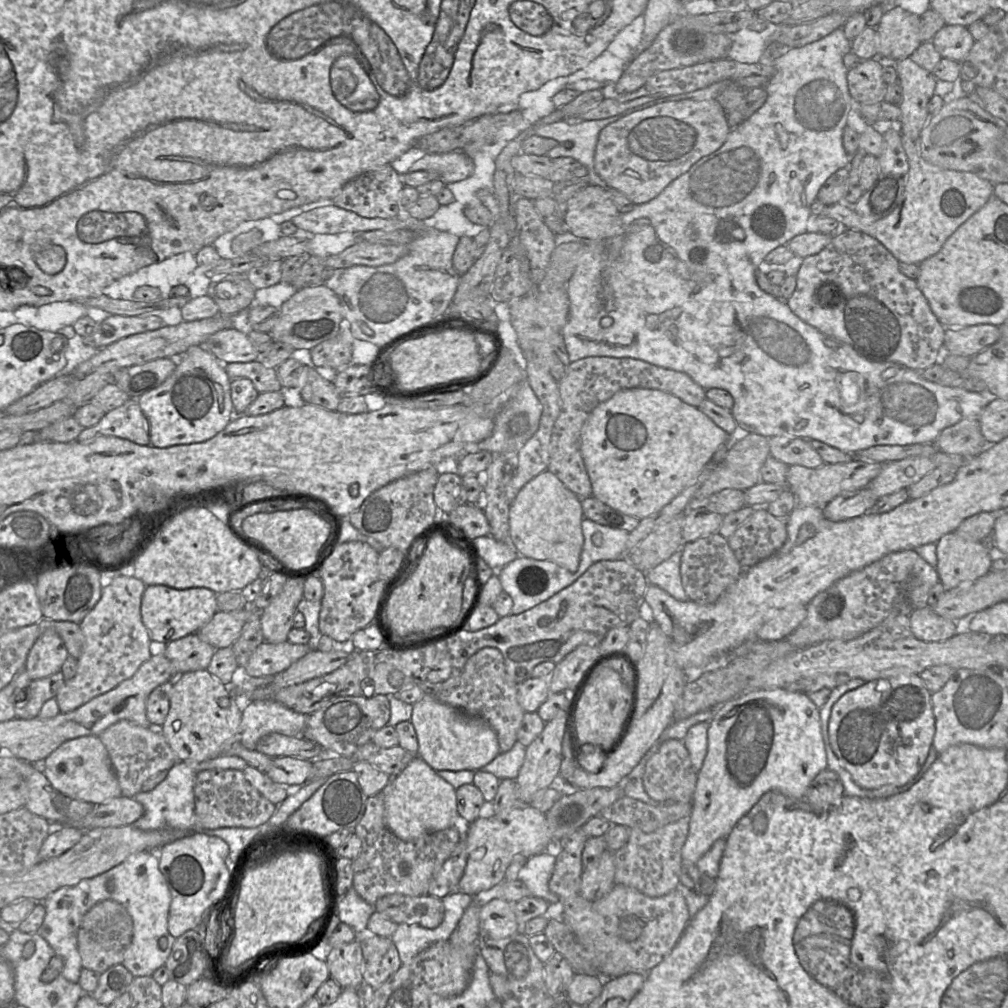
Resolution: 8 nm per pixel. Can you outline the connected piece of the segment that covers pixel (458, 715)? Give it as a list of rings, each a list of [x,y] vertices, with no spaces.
[[[431,693],[413,704],[411,722],[418,739],[417,754],[435,771],[478,771],[500,753],[497,734],[486,721],[440,702]]]

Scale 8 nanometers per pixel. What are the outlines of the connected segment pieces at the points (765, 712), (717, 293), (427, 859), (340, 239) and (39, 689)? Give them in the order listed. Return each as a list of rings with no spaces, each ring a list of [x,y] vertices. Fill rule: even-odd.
[[[781,688],[761,689],[728,700],[716,710],[710,721],[707,754],[698,772],[682,860],[696,864],[716,840],[727,838],[738,821],[765,793],[775,790],[795,800],[803,799],[813,779],[826,768],[819,708],[806,693]]]
[[[841,27],[835,29],[833,32],[820,40],[807,44],[803,47],[791,48],[787,53],[775,59],[772,64],[775,72],[770,81],[765,86],[765,90],[767,92],[767,99],[765,103],[739,126],[731,129],[725,143],[718,150],[708,156],[701,158],[686,173],[682,174],[674,181],[672,181],[658,196],[656,196],[652,200],[646,203],[635,205],[633,210],[631,210],[630,212],[622,213],[620,229],[619,232],[617,232],[615,235],[604,240],[592,240],[594,242],[587,242],[588,251],[580,257],[577,267],[566,286],[570,301],[570,312],[568,322],[562,329],[562,335],[564,337],[564,342],[571,362],[594,356],[613,358],[629,357],[643,360],[663,368],[684,372],[688,374],[697,384],[699,384],[705,390],[711,388],[720,388],[728,391],[732,395],[734,405],[731,412],[734,420],[737,423],[740,435],[743,433],[755,433],[763,435],[767,438],[771,438],[773,436],[785,436],[803,438],[805,440],[814,439],[851,454],[856,454],[864,449],[877,445],[911,445],[918,443],[933,443],[940,434],[940,432],[945,428],[950,427],[965,418],[978,417],[980,415],[980,413],[988,405],[988,401],[982,396],[981,393],[968,391],[963,387],[948,387],[943,386],[939,383],[928,381],[922,376],[921,371],[916,371],[899,364],[869,361],[864,357],[860,356],[850,345],[830,338],[818,331],[813,326],[802,321],[790,310],[789,306],[787,305],[787,301],[781,300],[762,291],[756,283],[755,271],[762,264],[765,256],[775,248],[786,245],[795,236],[807,232],[807,222],[811,215],[810,207],[816,200],[817,193],[826,182],[826,180],[837,170],[847,167],[849,168],[851,156],[849,156],[844,150],[842,134],[844,128],[847,126],[848,114],[850,109],[852,108],[852,97],[849,93],[847,83],[848,70],[843,63],[844,55],[849,53],[850,51],[851,41],[849,41],[845,37],[843,27]]]
[[[379,792],[378,794],[374,796],[370,796],[367,798],[366,801],[366,807],[364,810],[364,814],[359,821],[359,823],[355,826],[353,833],[356,834],[359,839],[361,840],[362,847],[361,851],[356,859],[353,860],[352,863],[352,869],[353,869],[353,888],[356,890],[356,892],[359,894],[361,898],[363,898],[367,903],[370,905],[375,905],[378,899],[381,897],[384,897],[386,895],[390,894],[402,894],[406,896],[423,896],[428,894],[428,888],[431,880],[434,878],[434,876],[438,873],[438,871],[441,869],[444,862],[450,857],[451,853],[455,849],[456,845],[462,838],[462,826],[467,826],[469,824],[460,824],[459,826],[453,826],[450,828],[447,828],[445,830],[437,831],[428,835],[424,835],[416,839],[415,841],[403,841],[400,838],[398,838],[395,834],[393,834],[388,827],[385,824],[385,804],[384,804],[384,796],[383,792]]]
[[[299,229],[293,234],[293,236],[287,236],[287,237],[295,237],[295,238],[301,238],[301,239],[307,239],[308,240],[308,254],[310,256],[318,256],[321,258],[327,258],[328,256],[336,255],[344,250],[346,250],[348,247],[351,247],[359,242],[358,240],[358,233],[352,233],[352,232],[342,232],[338,234],[313,234],[311,232],[303,232],[303,230]]]
[[[62,672],[31,681],[27,691],[27,703],[25,707],[17,709],[17,718],[33,719],[38,717],[44,703],[56,697],[64,682]]]

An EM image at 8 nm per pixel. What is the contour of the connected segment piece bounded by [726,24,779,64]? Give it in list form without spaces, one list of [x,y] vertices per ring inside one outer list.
[[[769,24],[763,31],[756,32],[747,28],[728,34],[731,47],[727,59],[745,64],[758,63],[766,49],[768,38],[779,28],[779,24]]]

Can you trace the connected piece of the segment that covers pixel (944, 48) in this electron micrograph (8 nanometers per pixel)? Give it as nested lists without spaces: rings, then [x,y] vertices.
[[[945,25],[931,41],[943,58],[958,62],[968,55],[975,43],[968,27],[962,25]]]

